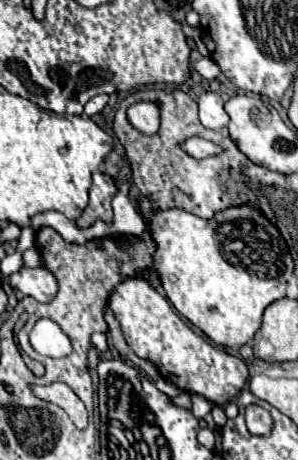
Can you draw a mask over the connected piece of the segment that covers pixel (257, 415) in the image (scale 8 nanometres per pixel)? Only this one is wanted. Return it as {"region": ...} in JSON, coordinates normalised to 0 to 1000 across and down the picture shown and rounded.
{"region":[[[836,880],[829,885],[822,915],[829,915],[829,933],[849,946],[903,946],[909,941],[909,928],[916,928],[909,902],[903,902],[903,893],[889,893],[869,880]]]}

